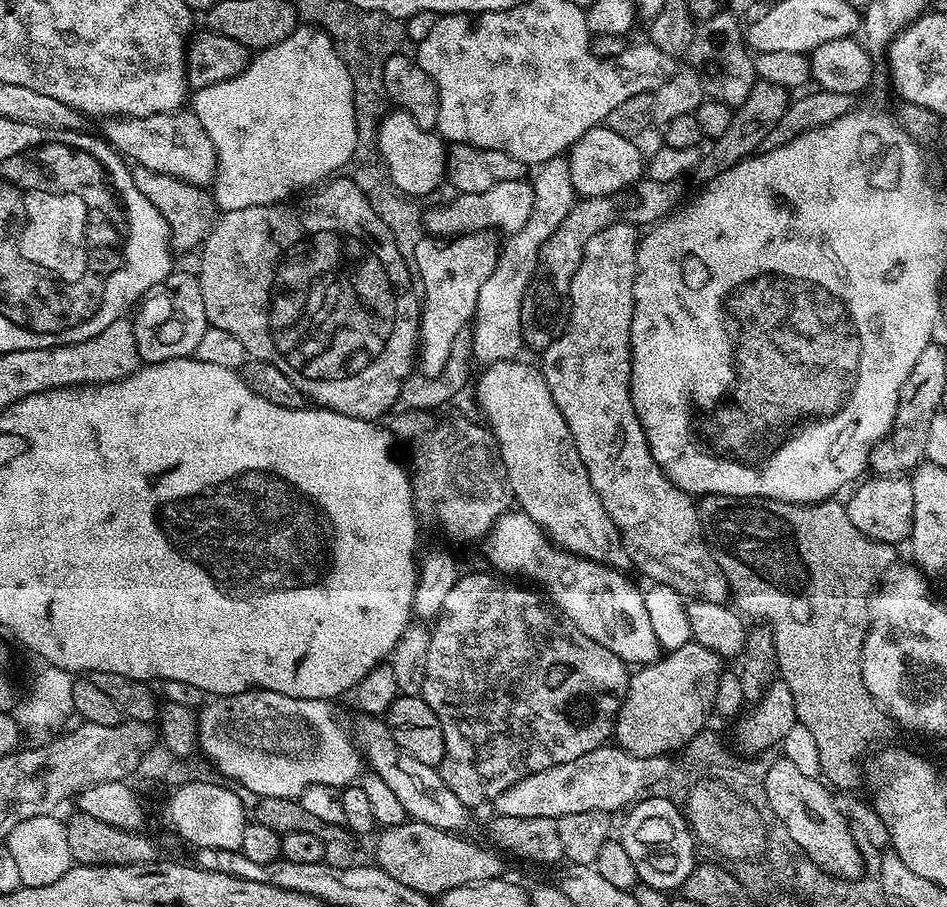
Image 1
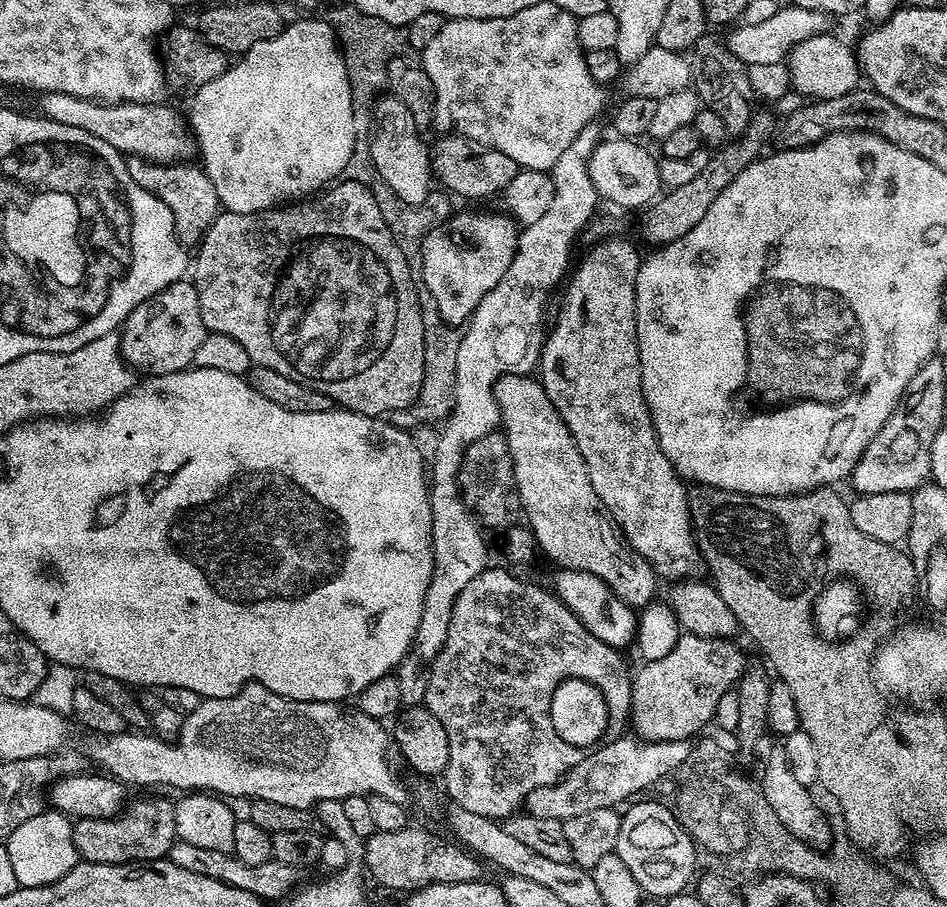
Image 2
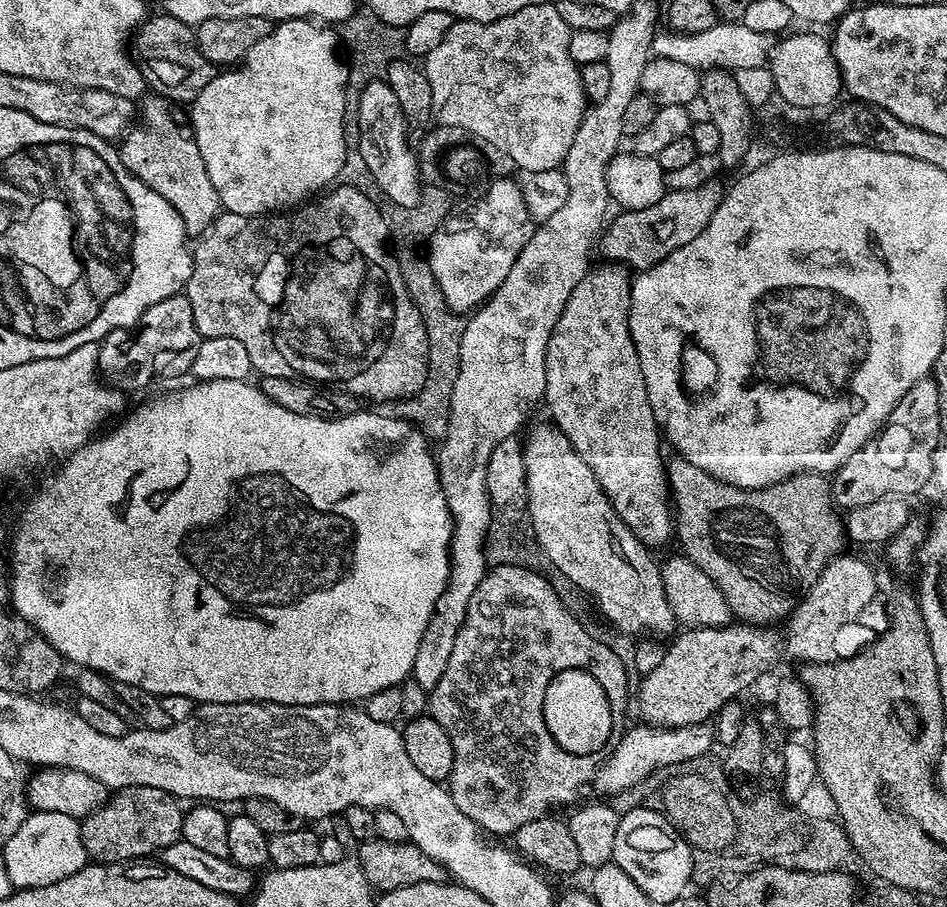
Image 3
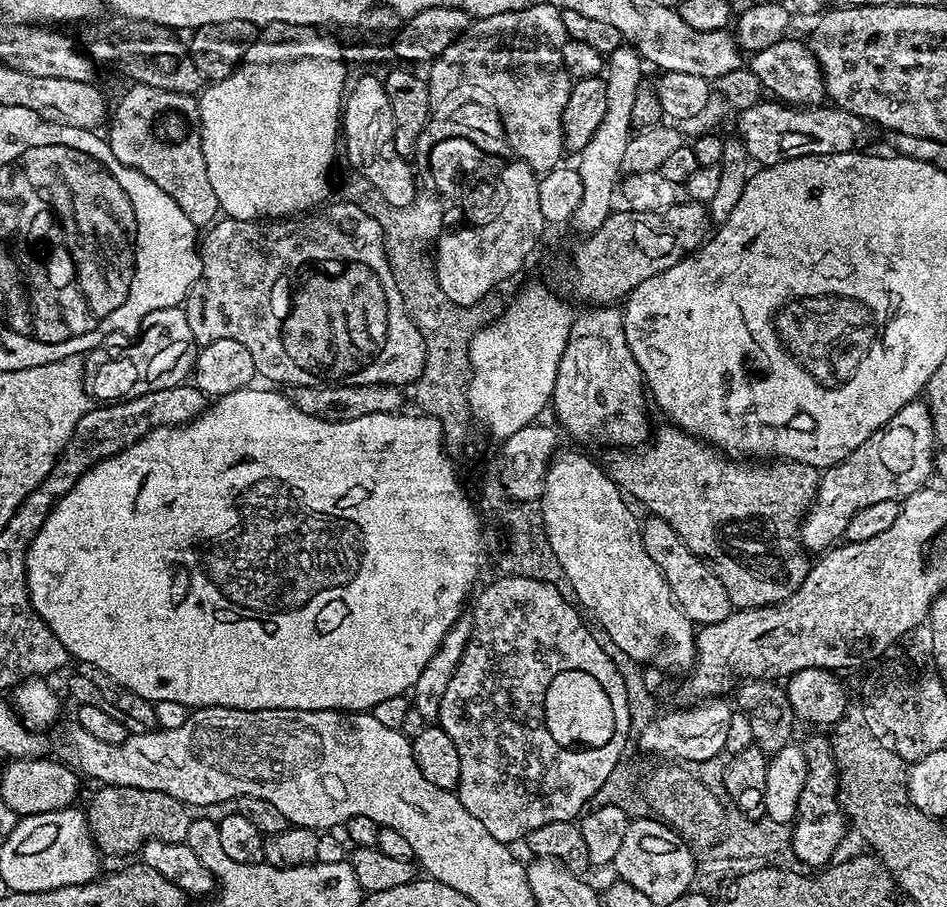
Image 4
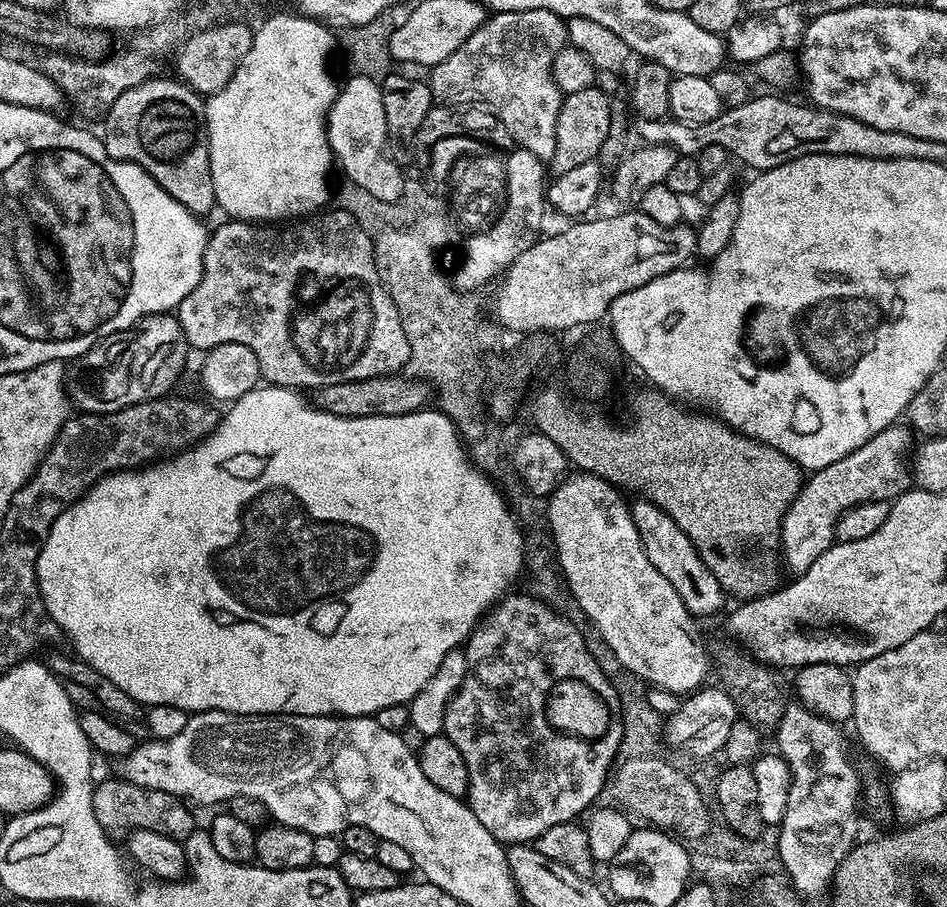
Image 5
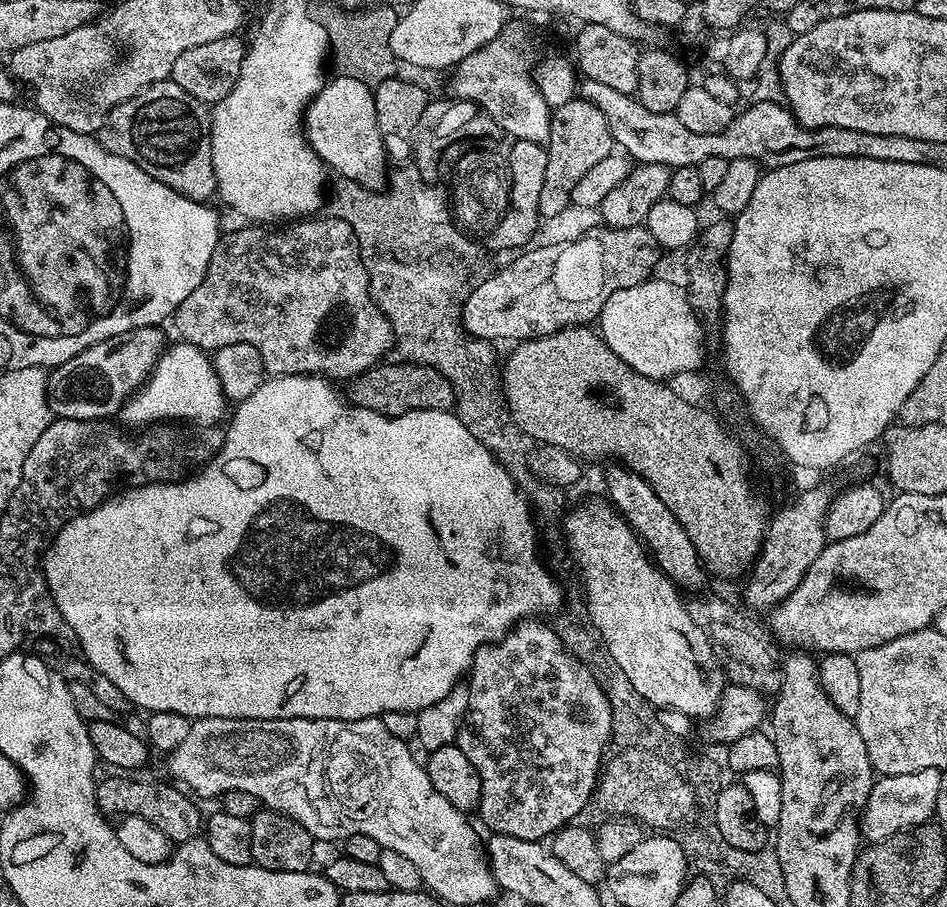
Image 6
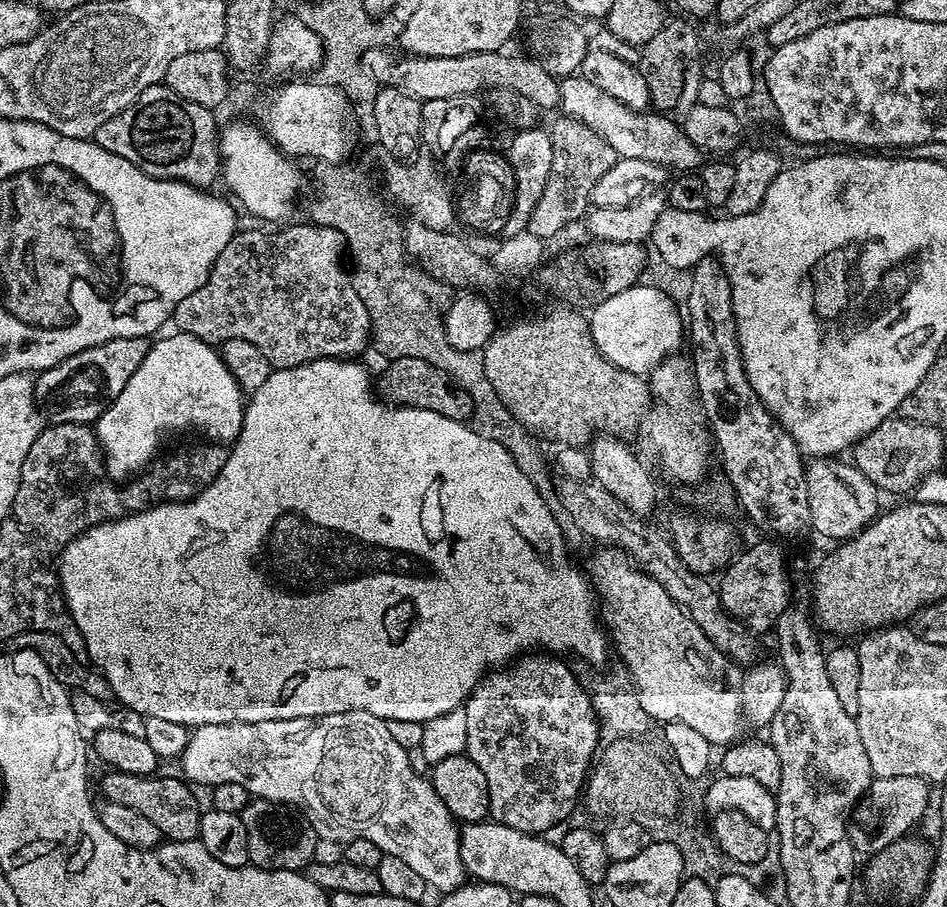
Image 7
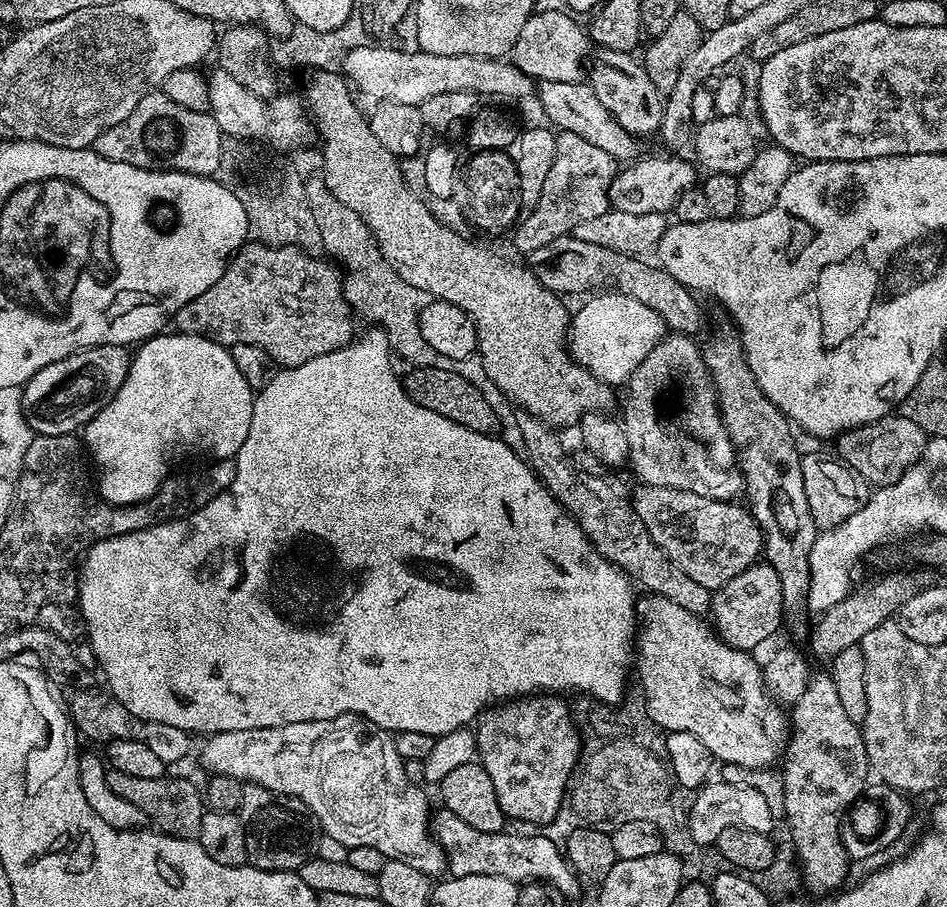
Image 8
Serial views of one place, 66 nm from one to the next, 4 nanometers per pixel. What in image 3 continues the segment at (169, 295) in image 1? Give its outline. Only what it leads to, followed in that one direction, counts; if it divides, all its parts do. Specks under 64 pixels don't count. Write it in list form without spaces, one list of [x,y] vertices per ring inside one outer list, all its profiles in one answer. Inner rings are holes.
[[[177,294],[162,302],[154,302],[134,328],[115,328],[100,341],[103,375],[128,394],[135,388],[146,387],[151,380],[180,376],[191,369],[201,339],[200,331],[194,326],[194,310],[190,310],[187,295]]]

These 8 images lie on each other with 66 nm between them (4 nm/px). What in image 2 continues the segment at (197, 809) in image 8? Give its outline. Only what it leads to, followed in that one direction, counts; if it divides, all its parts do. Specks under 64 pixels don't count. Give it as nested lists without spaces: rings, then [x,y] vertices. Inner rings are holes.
[[[148,796],[127,805],[118,816],[86,818],[72,826],[76,855],[86,864],[138,864],[142,860],[163,860],[175,846],[176,805],[164,796]]]

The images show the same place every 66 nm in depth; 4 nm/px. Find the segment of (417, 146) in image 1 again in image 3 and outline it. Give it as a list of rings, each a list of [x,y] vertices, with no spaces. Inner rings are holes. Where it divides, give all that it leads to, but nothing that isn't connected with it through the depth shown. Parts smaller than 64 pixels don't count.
[[[387,79],[372,80],[360,92],[358,102],[358,126],[360,127],[360,156],[363,167],[374,174],[384,191],[384,199],[389,205],[398,202],[401,206],[411,206],[422,199],[422,180],[418,175],[417,153],[408,145],[409,125],[398,106],[398,97],[390,90]]]

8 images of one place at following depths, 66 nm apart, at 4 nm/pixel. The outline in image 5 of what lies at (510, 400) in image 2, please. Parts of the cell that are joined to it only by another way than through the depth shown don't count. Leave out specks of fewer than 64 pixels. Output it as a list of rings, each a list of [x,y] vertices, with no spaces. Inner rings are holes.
[[[568,474],[553,490],[551,496],[547,497],[550,530],[554,534],[556,557],[560,563],[560,569],[564,572],[564,581],[568,583],[568,589],[572,592],[573,598],[586,614],[588,623],[596,627],[598,634],[602,634],[602,638],[606,638],[606,646],[610,646],[610,650],[614,650],[614,658],[620,659],[622,666],[626,666],[626,670],[633,672],[639,680],[644,681],[645,685],[675,694],[691,694],[707,681],[704,679],[707,678],[708,672],[710,676],[710,652],[704,649],[704,640],[700,637],[699,626],[696,625],[699,624],[697,617],[686,610],[682,598],[678,598],[678,590],[674,590],[674,586],[670,586],[670,582],[666,582],[666,578],[662,574],[658,574],[658,570],[654,570],[654,562],[650,562],[650,558],[646,558],[646,550],[642,550],[640,535],[634,526],[629,501],[627,499],[624,501],[620,496],[623,496],[621,489],[617,488],[615,484],[611,484],[609,480],[603,480],[591,474]]]

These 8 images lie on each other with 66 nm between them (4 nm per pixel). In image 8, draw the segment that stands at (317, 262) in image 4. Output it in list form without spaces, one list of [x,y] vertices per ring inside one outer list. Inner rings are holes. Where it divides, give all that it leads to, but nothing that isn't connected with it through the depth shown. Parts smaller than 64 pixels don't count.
[[[258,243],[253,248],[244,244],[236,253],[236,263],[225,266],[220,284],[214,282],[206,294],[198,294],[198,298],[186,302],[186,306],[176,312],[174,324],[180,327],[177,329],[181,333],[201,336],[225,346],[262,346],[262,350],[266,350],[266,354],[270,354],[270,358],[284,368],[297,368],[302,366],[302,362],[310,362],[310,358],[330,354],[352,343],[348,337],[348,308],[344,308],[344,300],[340,300],[336,276],[328,268],[313,264],[308,257],[295,252],[292,246],[268,251]]]

